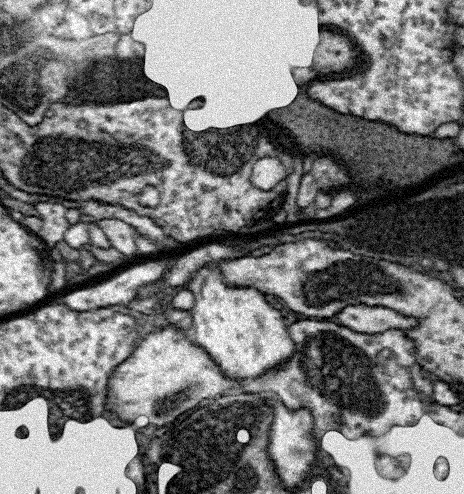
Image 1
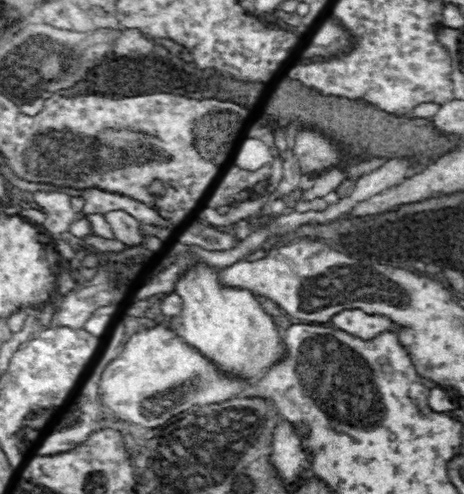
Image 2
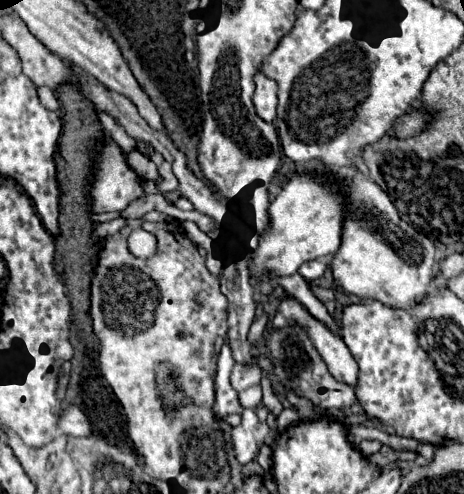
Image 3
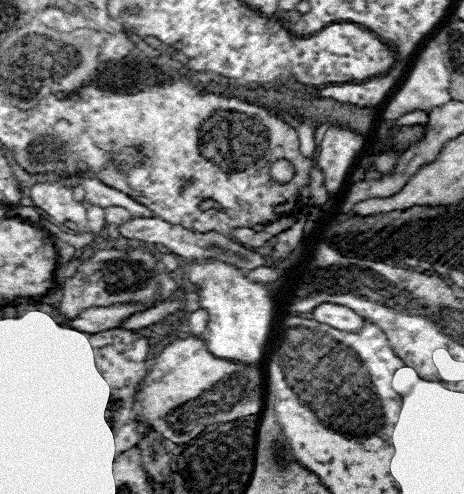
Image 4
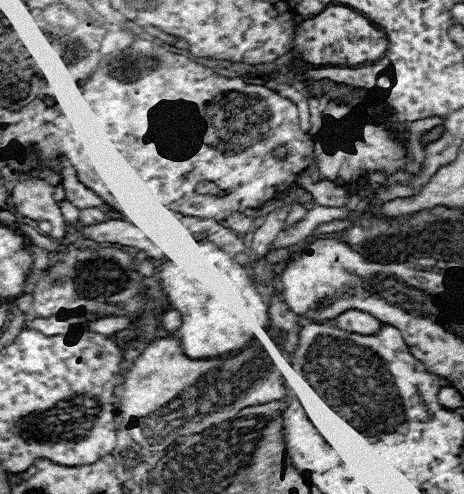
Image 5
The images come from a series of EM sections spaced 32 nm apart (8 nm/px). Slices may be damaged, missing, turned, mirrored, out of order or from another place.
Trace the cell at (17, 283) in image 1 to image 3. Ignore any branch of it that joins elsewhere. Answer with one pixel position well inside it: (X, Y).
(319, 474)

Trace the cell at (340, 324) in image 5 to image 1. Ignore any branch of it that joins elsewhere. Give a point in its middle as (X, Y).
(360, 317)

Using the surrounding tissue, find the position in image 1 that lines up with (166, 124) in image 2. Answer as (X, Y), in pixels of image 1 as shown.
(158, 130)

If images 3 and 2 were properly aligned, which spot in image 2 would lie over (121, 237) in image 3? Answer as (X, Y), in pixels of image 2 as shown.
(264, 136)

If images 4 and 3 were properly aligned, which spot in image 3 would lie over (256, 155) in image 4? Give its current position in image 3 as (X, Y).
(136, 272)

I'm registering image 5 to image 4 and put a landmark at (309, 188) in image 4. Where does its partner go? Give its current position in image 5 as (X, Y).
(305, 169)

